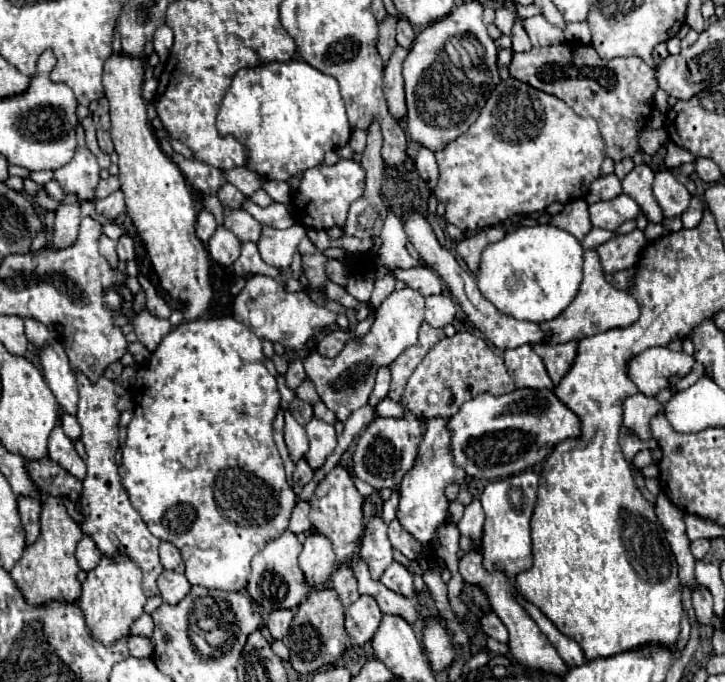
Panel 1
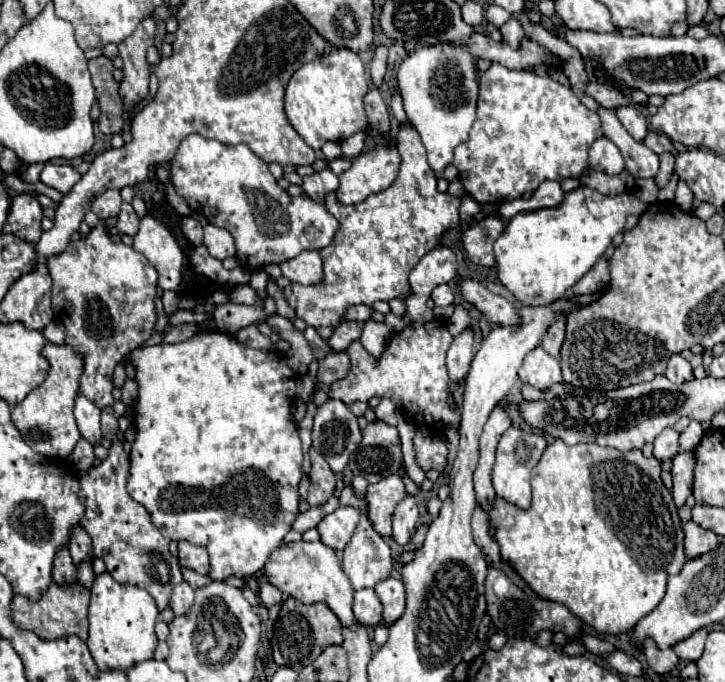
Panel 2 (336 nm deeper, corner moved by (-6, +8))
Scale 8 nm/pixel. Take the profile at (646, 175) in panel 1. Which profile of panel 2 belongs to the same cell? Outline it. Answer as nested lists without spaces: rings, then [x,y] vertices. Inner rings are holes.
[[[618,107],[616,109],[616,117],[620,119],[620,123],[624,125],[624,129],[636,139],[636,141],[644,141],[644,137],[648,135],[648,123],[646,123],[646,115],[634,107]]]

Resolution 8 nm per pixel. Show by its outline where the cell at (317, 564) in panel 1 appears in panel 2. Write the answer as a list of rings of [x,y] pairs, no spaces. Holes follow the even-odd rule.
[[[338,507],[318,523],[320,541],[334,551],[342,551],[350,541],[360,519],[360,511],[354,507]]]

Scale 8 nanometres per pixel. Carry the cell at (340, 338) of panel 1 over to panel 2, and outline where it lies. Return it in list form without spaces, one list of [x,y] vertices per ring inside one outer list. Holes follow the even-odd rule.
[[[342,321],[338,327],[334,327],[334,333],[332,337],[328,339],[328,345],[334,349],[334,351],[344,351],[352,341],[360,339],[362,335],[362,323],[358,321]]]

